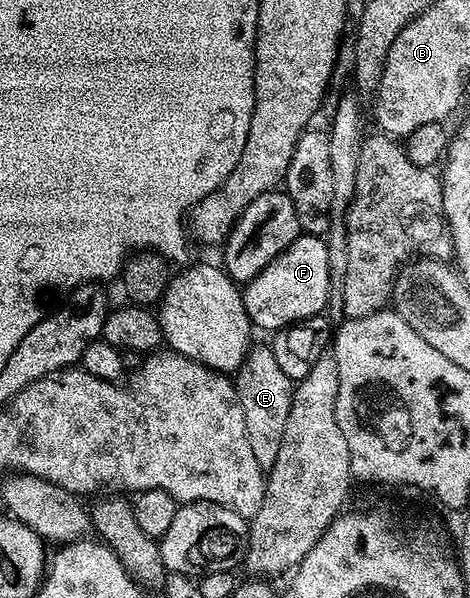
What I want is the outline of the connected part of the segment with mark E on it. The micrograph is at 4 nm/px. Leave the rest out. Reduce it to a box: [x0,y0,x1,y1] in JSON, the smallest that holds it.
[234,343,294,470]

